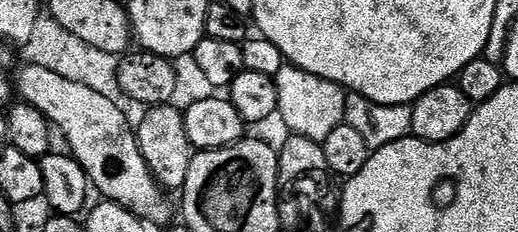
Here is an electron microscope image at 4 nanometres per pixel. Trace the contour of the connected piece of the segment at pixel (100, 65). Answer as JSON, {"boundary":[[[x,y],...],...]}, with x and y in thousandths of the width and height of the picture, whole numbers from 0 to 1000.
{"boundary":[[[79,69],[69,86],[64,142],[58,147],[56,177],[42,198],[42,224],[48,241],[44,254],[52,272],[83,284],[89,302],[118,323],[120,336],[189,362],[193,397],[205,405],[212,440],[218,440],[220,457],[239,491],[245,534],[257,556],[270,543],[276,513],[282,509],[288,461],[274,440],[249,422],[228,371],[230,241],[208,233],[160,181],[158,168],[145,159],[139,134],[125,129],[112,95],[104,95],[100,73]]]}

